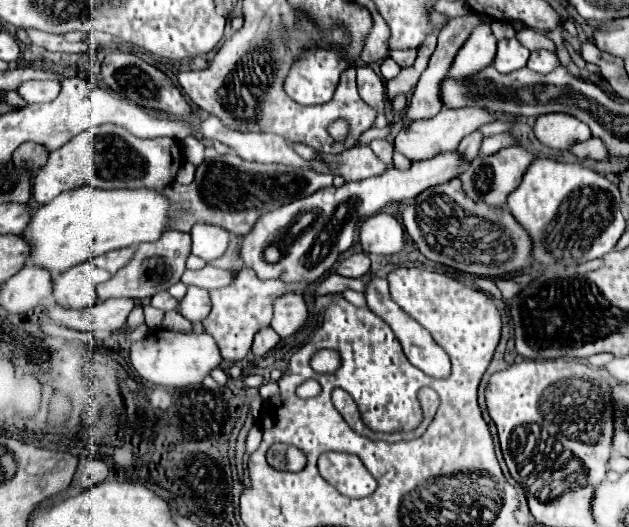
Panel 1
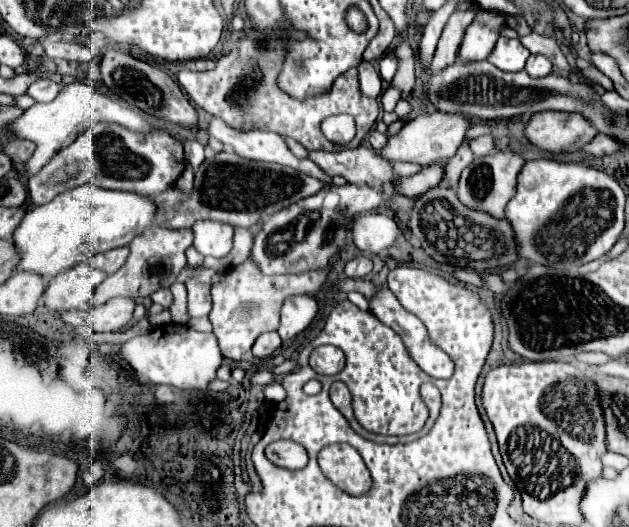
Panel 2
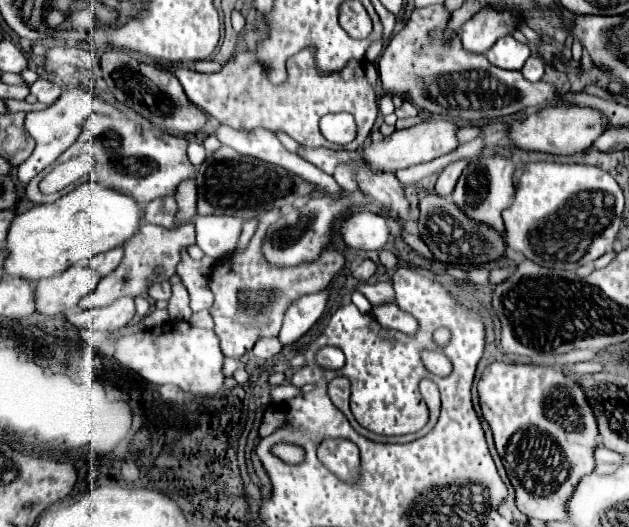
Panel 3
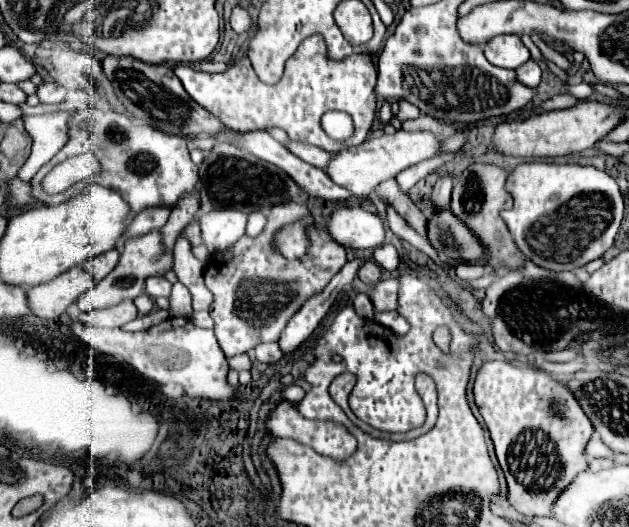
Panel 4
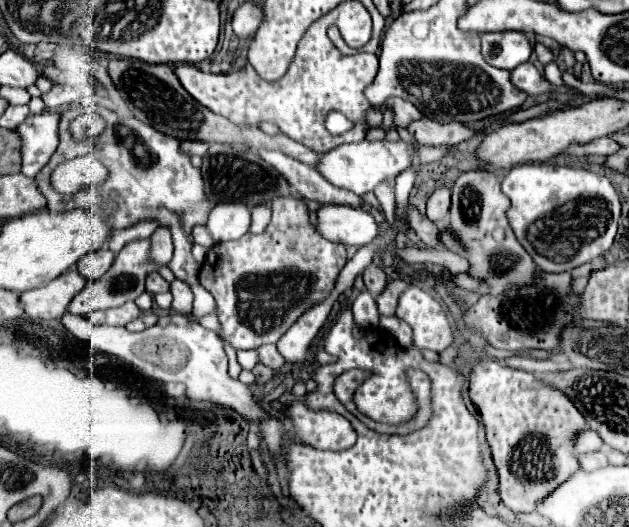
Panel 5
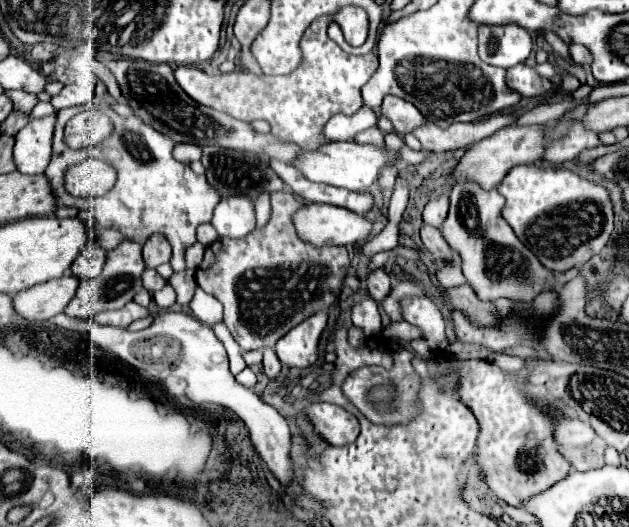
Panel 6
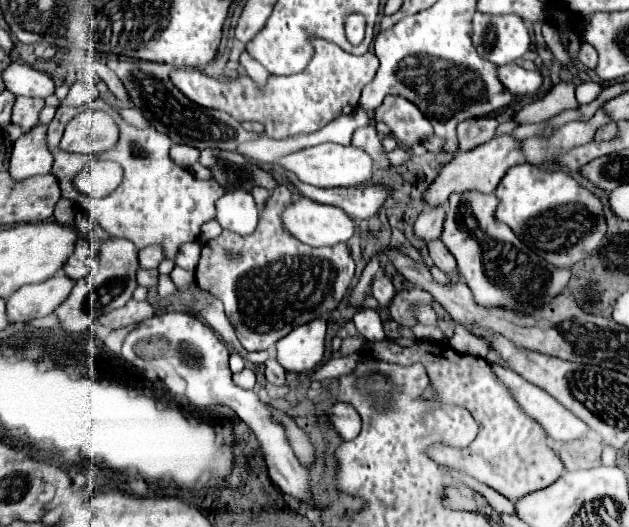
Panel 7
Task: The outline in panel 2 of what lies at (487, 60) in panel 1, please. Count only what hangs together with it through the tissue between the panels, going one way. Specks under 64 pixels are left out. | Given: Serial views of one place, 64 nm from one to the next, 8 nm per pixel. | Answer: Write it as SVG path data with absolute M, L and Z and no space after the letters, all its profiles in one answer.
M480 10L474 22L466 28L464 42L460 44L460 54L458 54L460 60L464 62L486 60L500 36L504 22L506 22L506 14Z

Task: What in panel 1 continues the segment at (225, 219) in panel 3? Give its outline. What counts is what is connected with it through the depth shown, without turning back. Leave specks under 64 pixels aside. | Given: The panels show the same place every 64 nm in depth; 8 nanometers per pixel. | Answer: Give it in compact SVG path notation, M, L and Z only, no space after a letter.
M196 224L190 234L192 234L192 254L204 258L206 262L220 258L230 242L230 232L214 224Z

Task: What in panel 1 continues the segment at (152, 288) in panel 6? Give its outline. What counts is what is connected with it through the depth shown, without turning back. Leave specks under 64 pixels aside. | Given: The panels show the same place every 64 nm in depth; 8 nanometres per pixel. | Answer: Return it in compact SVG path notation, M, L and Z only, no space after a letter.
M158 292L158 294L154 294L150 304L152 304L152 306L156 306L156 308L160 308L160 310L164 310L164 312L174 310L174 308L178 306L178 302L176 302L168 292Z

